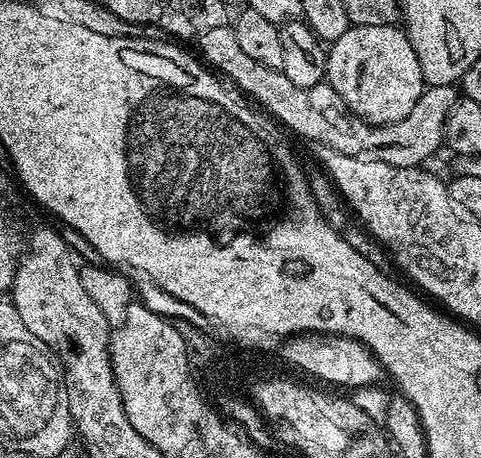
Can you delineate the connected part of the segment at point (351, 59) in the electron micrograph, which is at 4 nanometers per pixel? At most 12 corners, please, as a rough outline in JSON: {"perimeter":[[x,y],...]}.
{"perimeter":[[397,25],[331,42],[327,84],[355,115],[390,125],[427,82]]}

